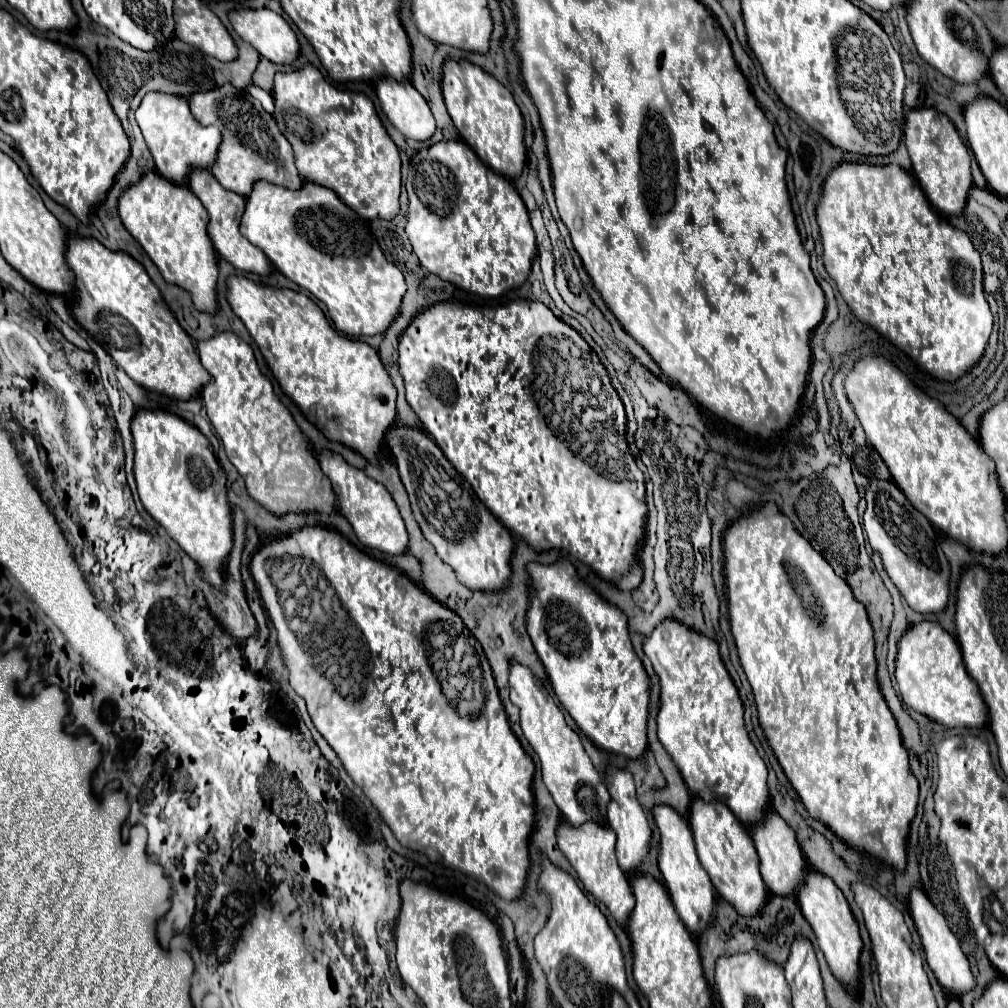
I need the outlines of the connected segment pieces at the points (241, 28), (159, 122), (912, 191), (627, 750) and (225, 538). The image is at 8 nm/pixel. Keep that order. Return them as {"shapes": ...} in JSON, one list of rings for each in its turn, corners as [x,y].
{"shapes":[[[[270,8],[230,12],[232,28],[252,44],[266,60],[292,64],[300,52],[300,42],[290,24]]],[[[148,92],[136,110],[136,120],[152,152],[158,174],[172,184],[184,184],[192,168],[208,170],[216,162],[218,146],[222,142],[220,128],[198,124],[190,112],[186,98],[164,92]]],[[[838,164],[826,178],[824,188],[822,188],[822,196],[820,202],[816,206],[816,216],[818,216],[818,226],[820,226],[820,234],[822,234],[822,246],[824,246],[824,266],[826,272],[830,274],[830,278],[836,282],[842,298],[846,300],[846,304],[850,306],[850,310],[854,312],[854,316],[872,326],[874,330],[878,330],[882,336],[886,336],[894,346],[898,346],[902,352],[906,352],[914,362],[923,368],[928,374],[938,378],[938,380],[946,380],[946,382],[956,382],[960,376],[966,374],[968,368],[972,368],[984,354],[986,346],[988,346],[988,338],[992,332],[992,312],[990,306],[986,302],[984,296],[984,288],[982,288],[982,264],[980,264],[980,254],[974,248],[974,244],[970,242],[970,238],[950,226],[926,200],[918,180],[906,172],[904,168],[896,166],[896,164],[888,164],[888,166],[872,166],[872,164]]],[[[560,560],[552,566],[530,564],[528,570],[532,576],[532,592],[530,592],[532,598],[530,598],[526,628],[548,672],[550,684],[558,700],[570,712],[578,728],[594,742],[594,746],[608,752],[624,754],[628,758],[640,758],[648,746],[646,720],[648,720],[648,702],[650,702],[648,696],[650,680],[640,658],[632,648],[624,612],[620,612],[618,606],[606,602],[588,584],[584,584],[576,576],[568,560]]],[[[136,410],[132,436],[136,448],[134,476],[146,512],[196,562],[198,576],[220,590],[234,532],[232,510],[226,498],[226,472],[214,456],[210,442],[184,418],[152,410]]]]}

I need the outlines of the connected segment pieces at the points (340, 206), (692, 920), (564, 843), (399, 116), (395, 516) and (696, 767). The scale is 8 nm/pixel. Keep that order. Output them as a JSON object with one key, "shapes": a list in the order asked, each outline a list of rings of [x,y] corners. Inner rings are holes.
{"shapes":[[[[260,180],[254,184],[250,196],[246,198],[240,232],[268,256],[270,262],[286,278],[290,278],[312,296],[316,296],[320,302],[324,302],[324,306],[328,306],[328,314],[334,326],[340,332],[356,338],[384,334],[386,328],[392,324],[394,316],[398,316],[398,308],[406,292],[402,272],[386,260],[374,234],[370,232],[368,222],[354,214],[334,192],[330,192],[330,188],[304,182],[300,190],[288,190]]],[[[660,804],[654,808],[654,820],[656,820],[656,826],[658,826],[660,836],[662,836],[658,866],[664,874],[670,900],[672,900],[680,920],[684,922],[684,926],[692,934],[700,934],[702,930],[706,930],[710,926],[710,920],[714,914],[714,904],[716,904],[716,892],[714,892],[714,886],[710,882],[710,876],[706,874],[706,870],[702,868],[702,864],[696,856],[690,826],[674,808],[670,808],[666,804]]],[[[564,822],[564,824],[560,824],[556,836],[558,836],[560,850],[570,860],[570,864],[576,870],[584,888],[594,898],[598,898],[602,904],[606,904],[612,918],[624,928],[628,924],[628,916],[634,908],[634,894],[632,894],[632,888],[630,888],[628,874],[622,872],[622,868],[618,868],[618,862],[616,862],[614,830],[608,828],[608,826],[602,826],[602,824],[594,824],[594,822],[586,822],[580,828],[574,828],[568,822]]],[[[384,76],[376,84],[380,106],[388,120],[412,140],[428,140],[436,132],[430,106],[410,82],[396,82]]],[[[328,450],[318,452],[318,462],[320,462],[324,474],[330,478],[334,492],[338,496],[338,508],[346,516],[346,520],[352,524],[358,540],[364,546],[376,548],[376,550],[392,554],[392,556],[404,554],[408,548],[408,532],[406,532],[404,520],[398,512],[398,506],[394,504],[388,490],[382,488],[382,484],[378,484],[376,480],[368,478],[362,470],[350,466],[340,454],[332,454]]],[[[668,618],[660,622],[644,642],[644,652],[650,658],[660,678],[660,712],[658,712],[658,738],[664,750],[678,766],[690,792],[702,800],[722,800],[742,824],[758,824],[766,816],[770,804],[770,790],[766,784],[766,764],[748,738],[744,724],[744,708],[738,690],[724,668],[718,644],[708,636]]]]}

